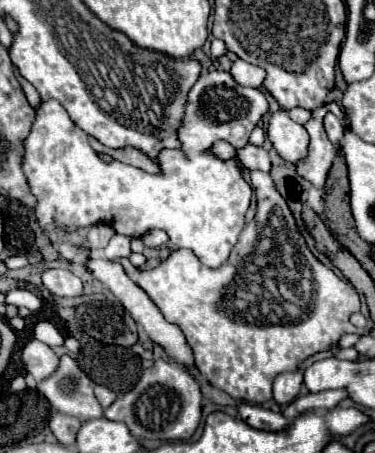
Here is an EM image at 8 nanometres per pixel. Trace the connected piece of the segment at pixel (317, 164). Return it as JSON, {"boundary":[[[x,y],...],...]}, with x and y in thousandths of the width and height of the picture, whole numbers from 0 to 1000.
{"boundary":[[[867,227],[861,236],[845,236],[840,245],[829,245],[829,263],[808,276],[829,302],[824,347],[792,360],[792,382],[803,391],[824,395],[845,413],[867,408],[872,377],[883,373],[883,360],[899,342],[888,316],[872,307],[867,280],[861,280],[861,254],[872,254],[872,249],[915,254],[915,245],[904,241],[899,227]]]}

